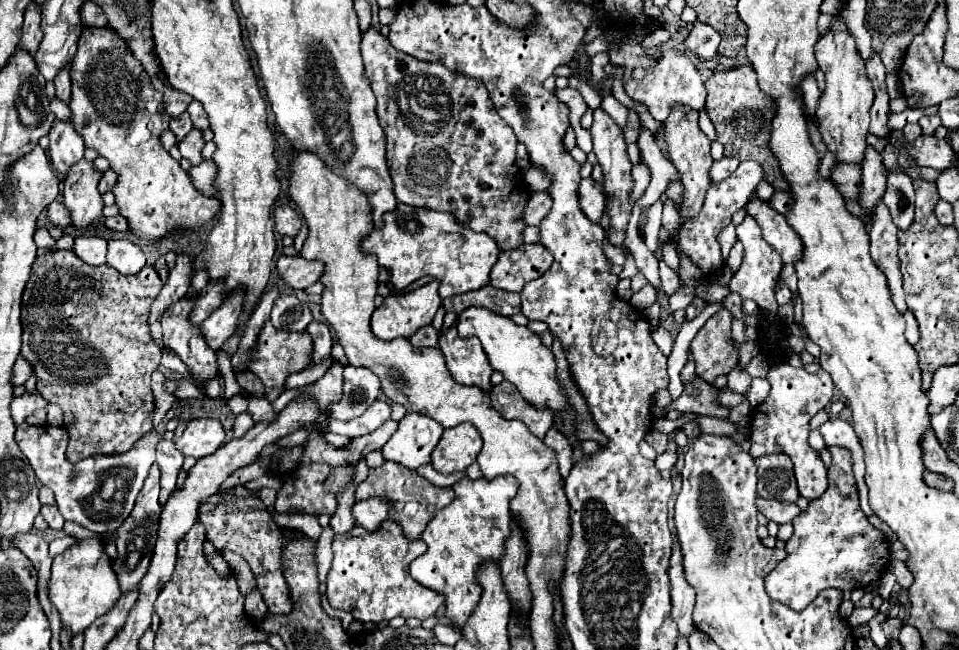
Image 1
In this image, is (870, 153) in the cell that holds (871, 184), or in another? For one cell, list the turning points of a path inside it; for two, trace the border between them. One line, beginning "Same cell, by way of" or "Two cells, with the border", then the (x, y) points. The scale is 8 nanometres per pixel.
Same cell, by way of (871, 169)

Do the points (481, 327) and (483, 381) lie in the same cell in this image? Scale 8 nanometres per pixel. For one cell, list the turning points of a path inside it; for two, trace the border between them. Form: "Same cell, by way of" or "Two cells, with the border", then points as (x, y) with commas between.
Two cells, with the border (456, 323), (457, 332), (461, 338), (476, 337), (476, 339), (480, 340), (487, 353), (488, 361), (494, 370)

